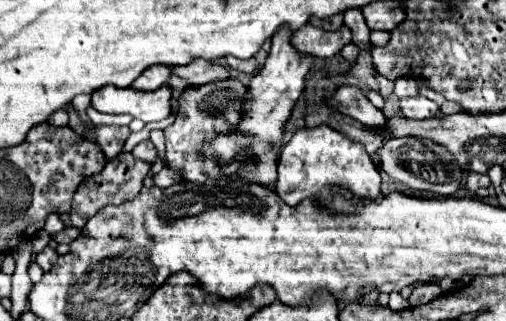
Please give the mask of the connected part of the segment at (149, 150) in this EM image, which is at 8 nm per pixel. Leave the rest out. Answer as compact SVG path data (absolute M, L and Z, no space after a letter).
M141 141L135 149L133 149L133 155L137 159L143 159L143 161L149 161L149 163L155 163L157 161L157 149L151 141Z

